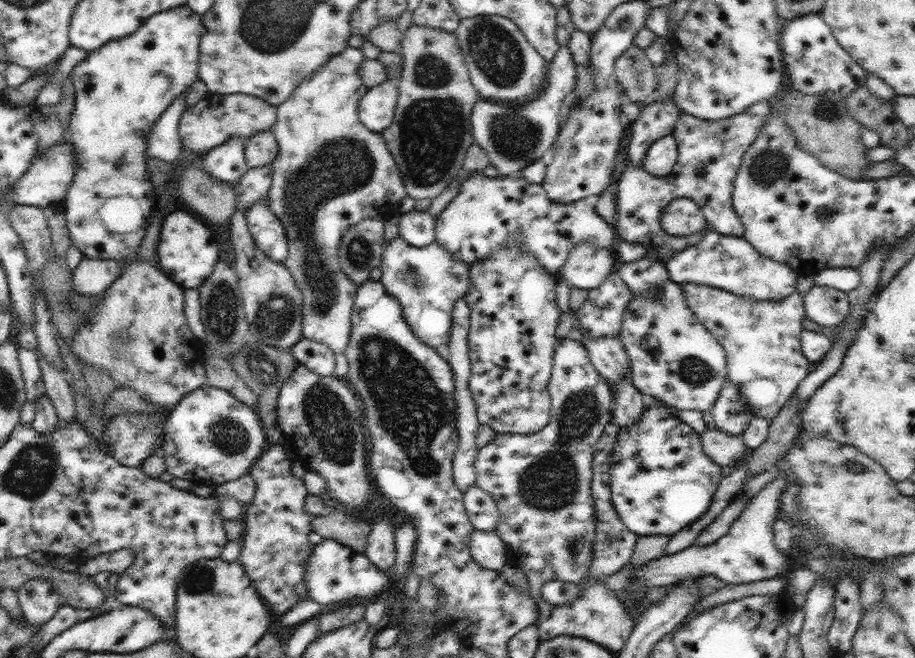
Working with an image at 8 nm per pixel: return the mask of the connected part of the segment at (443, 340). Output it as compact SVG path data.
M399 236L386 242L379 268L382 271L379 281L386 292L401 304L401 313L411 332L422 342L445 354L451 335L455 302L471 288L469 265L454 260L446 247L437 240L428 246L417 247Z

